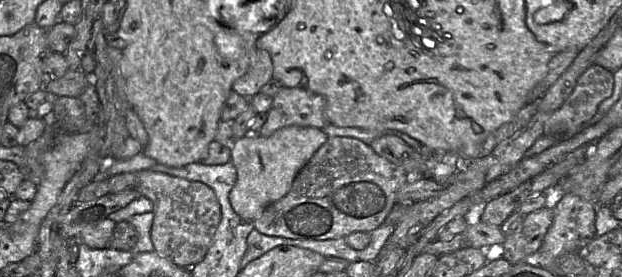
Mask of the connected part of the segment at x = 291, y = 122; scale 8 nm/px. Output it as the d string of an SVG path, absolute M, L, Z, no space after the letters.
M281 87L273 97L267 120L258 134L268 137L288 126L315 127L322 130L328 124L325 106L326 100L320 94L299 87Z

